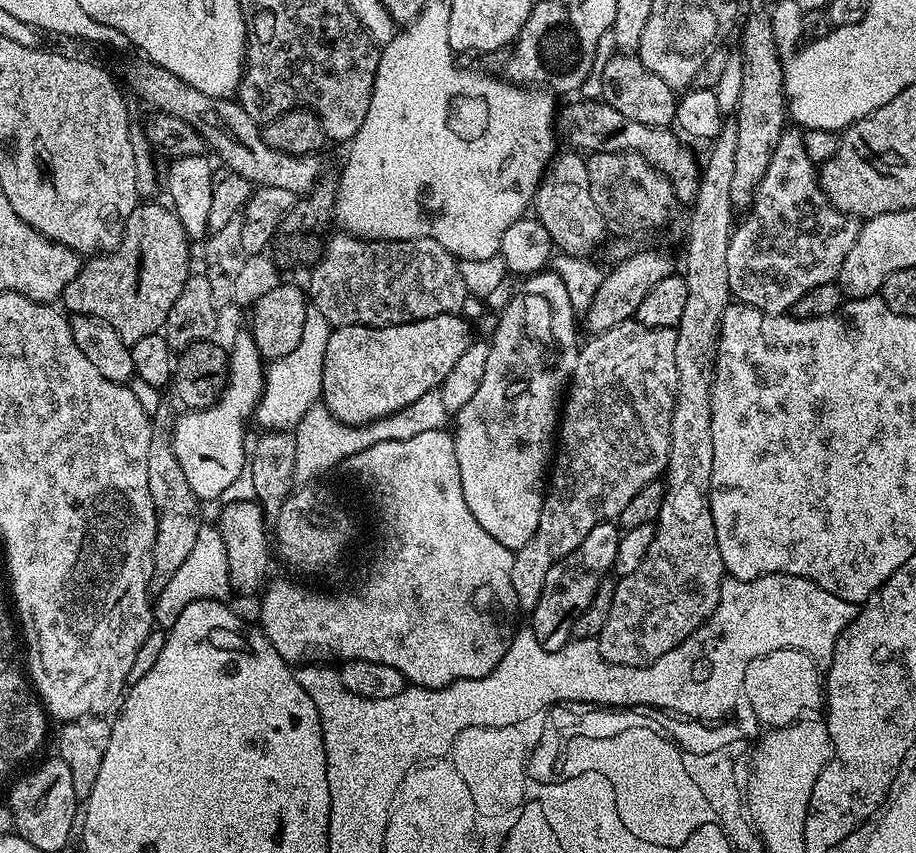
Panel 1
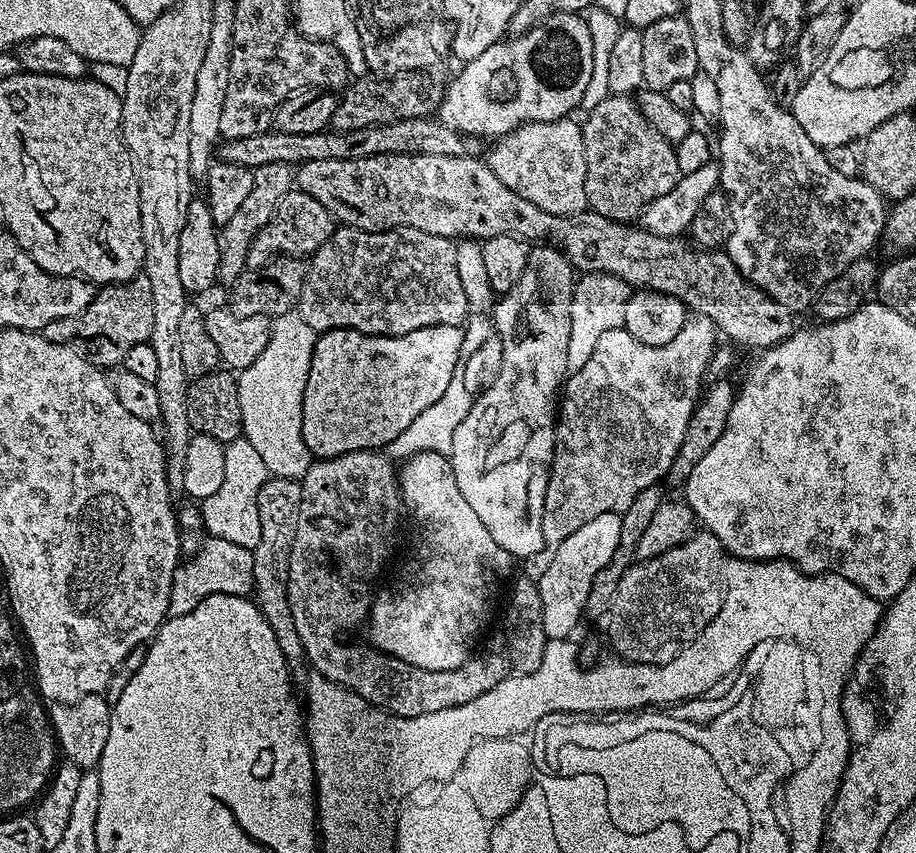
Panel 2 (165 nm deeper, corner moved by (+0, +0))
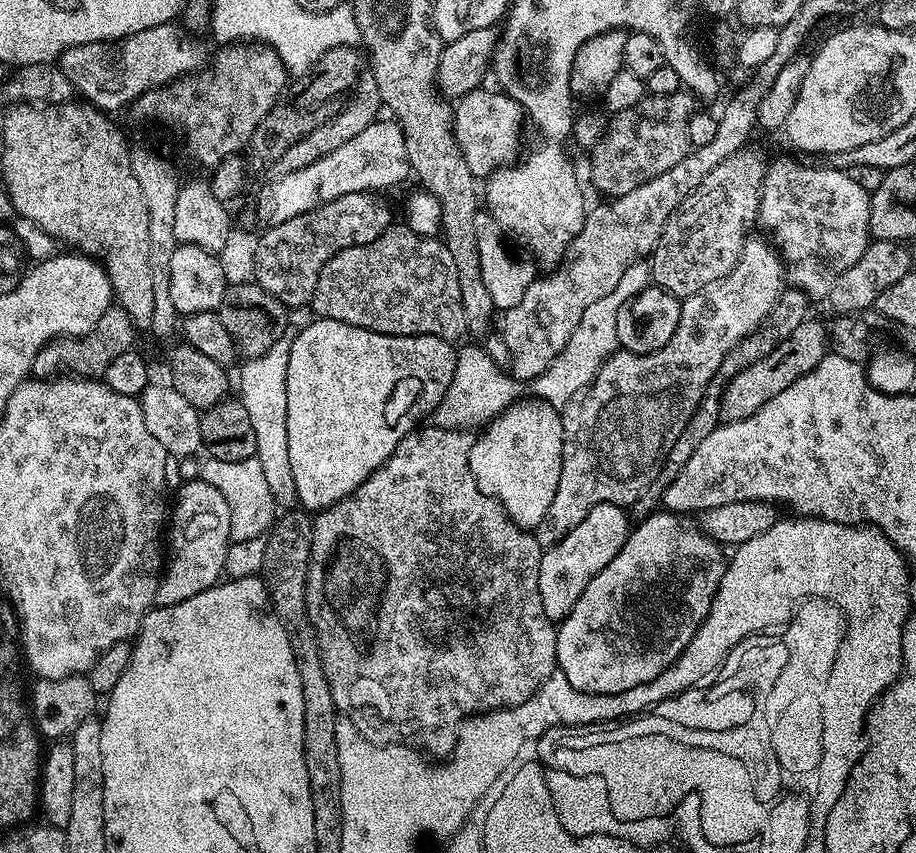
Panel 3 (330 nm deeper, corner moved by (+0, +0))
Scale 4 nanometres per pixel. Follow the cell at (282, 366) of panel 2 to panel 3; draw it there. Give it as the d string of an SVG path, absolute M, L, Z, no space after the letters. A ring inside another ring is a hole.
M286 334L258 358L247 361L240 372L238 398L250 414L250 426L254 426L256 439L255 457L261 463L263 475L277 505L284 510L297 507L294 474L290 471L290 449L286 447L286 366L290 363L292 336Z

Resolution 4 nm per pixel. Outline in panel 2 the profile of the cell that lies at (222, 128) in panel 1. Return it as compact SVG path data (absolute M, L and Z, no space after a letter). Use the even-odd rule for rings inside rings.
M415 153L358 157L350 158L349 160L335 160L334 158L329 158L325 161L306 161L295 169L294 184L299 191L310 194L310 198L322 202L322 206L326 206L326 210L330 210L333 221L339 222L341 225L349 228L357 228L359 232L385 232L391 228L413 228L414 230L426 230L426 234L438 234L439 236L449 238L471 238L477 242L483 242L495 236L519 236L520 239L525 242L543 242L545 245L555 246L559 248L565 258L572 263L572 267L577 273L605 272L611 276L622 278L626 283L631 284L633 289L661 292L662 294L670 294L674 298L678 298L684 303L685 308L691 310L695 315L705 316L714 321L719 335L721 337L729 336L729 338L733 340L733 342L731 341L733 345L741 344L744 348L756 348L755 350L772 348L773 345L778 342L790 338L798 327L798 321L792 317L795 316L793 309L782 306L782 302L770 298L770 294L766 294L761 288L750 283L734 266L734 262L728 257L727 251L702 248L678 236L663 236L662 234L647 232L642 226L629 226L627 223L619 220L611 220L591 210L585 211L582 218L575 216L555 216L546 210L542 210L538 206L534 206L534 202L526 202L526 198L522 198L522 194L514 194L514 190L510 190L510 186L506 186L506 182L502 182L502 178L498 178L498 174L494 174L494 170L490 170L490 166L487 162L480 158L466 156L452 157L446 154Z

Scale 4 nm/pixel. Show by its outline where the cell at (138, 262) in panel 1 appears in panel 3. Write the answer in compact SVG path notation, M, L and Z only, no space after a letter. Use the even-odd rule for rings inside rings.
M113 306L98 318L98 322L85 336L62 336L58 340L52 340L34 358L34 366L31 375L38 380L55 378L61 374L75 374L89 378L103 377L106 366L118 358L118 354L129 351L133 347L132 339L138 335L138 329L132 323L130 314L119 306Z

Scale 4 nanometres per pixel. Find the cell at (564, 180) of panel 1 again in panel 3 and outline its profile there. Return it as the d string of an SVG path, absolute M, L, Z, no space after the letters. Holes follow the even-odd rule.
M487 87L476 88L470 94L459 97L454 104L452 132L456 142L470 166L470 174L477 178L487 178L496 171L511 165L517 159L516 143L520 140L520 123L525 123L526 113L516 100L503 91L487 92Z

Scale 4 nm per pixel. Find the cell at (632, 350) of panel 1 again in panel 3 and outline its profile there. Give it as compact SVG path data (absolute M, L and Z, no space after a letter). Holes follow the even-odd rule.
M755 238L745 240L742 254L738 258L734 270L730 270L730 274L726 274L726 278L722 278L718 282L714 282L710 286L698 290L693 296L683 297L680 305L678 330L674 330L674 338L670 338L670 342L666 342L666 346L662 346L662 350L651 352L645 356L623 350L613 352L609 360L606 360L604 365L598 370L594 382L590 382L590 386L585 388L576 399L564 405L560 417L562 430L564 431L562 474L558 474L558 490L554 490L554 502L550 502L550 510L546 510L546 518L542 518L542 522L538 522L538 526L534 530L534 535L537 542L540 543L541 549L552 547L563 536L570 534L570 530L574 530L574 526L578 526L578 522L582 522L582 518L586 518L586 514L590 514L590 510L594 510L594 506L598 506L599 504L631 506L643 494L646 486L650 486L650 482L654 482L658 478L658 474L670 454L670 446L674 446L674 442L678 442L678 434L682 434L686 422L690 422L690 414L694 414L698 402L702 402L702 394L706 394L706 386L710 386L710 382L714 378L718 366L722 366L722 358L726 358L726 354L730 354L730 350L734 350L734 346L738 341L750 335L768 317L770 310L774 310L780 293L786 287L784 261L780 259L780 254L776 251L775 247L767 239L764 240L755 240Z

